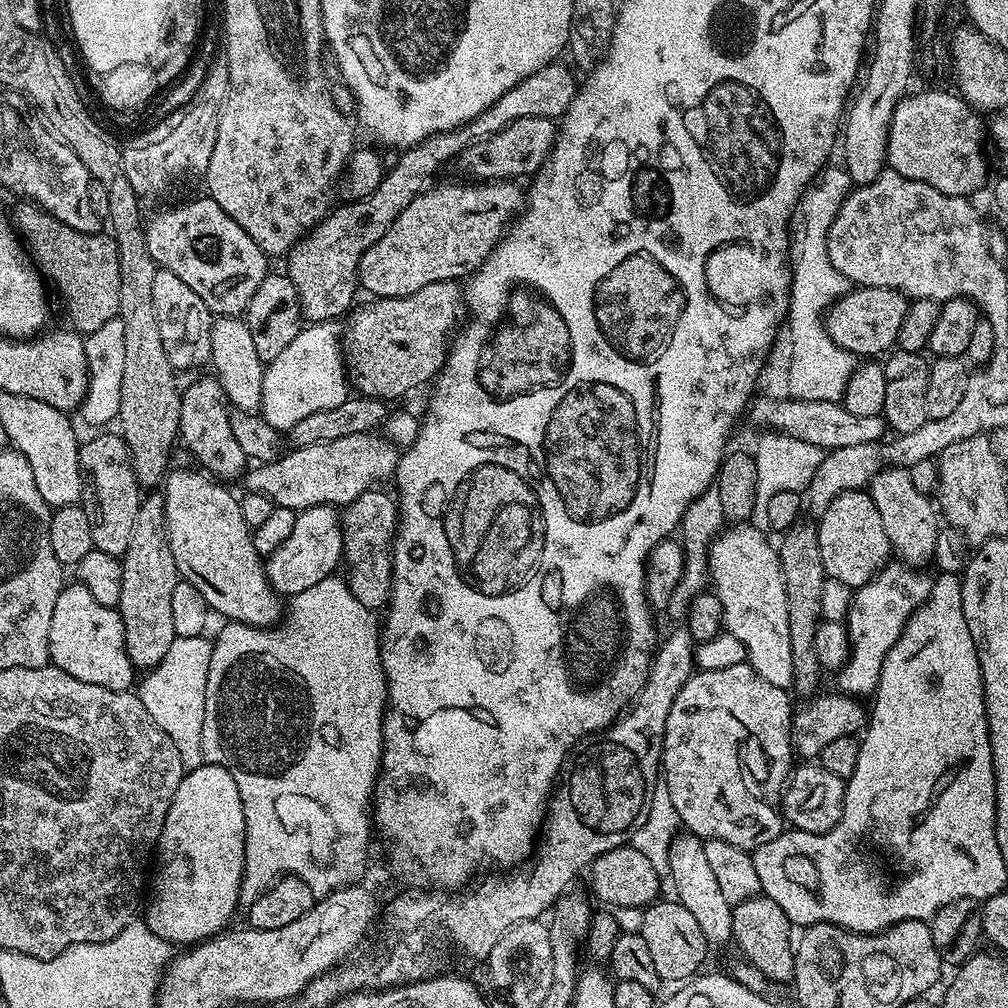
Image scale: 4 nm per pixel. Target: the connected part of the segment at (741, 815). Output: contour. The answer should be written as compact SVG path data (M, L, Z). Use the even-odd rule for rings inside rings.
M745 662L740 665L729 666L720 670L697 670L678 690L678 698L674 698L674 706L670 706L670 718L666 718L666 734L664 735L664 755L662 757L662 778L670 790L670 802L674 802L674 810L678 810L678 818L681 825L691 835L699 836L701 840L721 840L730 842L730 846L738 846L755 850L762 847L766 842L778 838L785 831L786 821L781 809L777 807L781 803L782 793L787 785L788 777L794 771L794 745L792 742L792 717L794 715L793 697L789 689L779 688L766 682L762 674L753 670L752 665Z

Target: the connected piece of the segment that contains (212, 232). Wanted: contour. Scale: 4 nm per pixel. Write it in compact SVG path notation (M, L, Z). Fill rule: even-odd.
M211 198L204 200L192 200L189 204L180 204L177 208L168 208L165 212L160 212L156 220L147 221L144 228L144 243L150 250L150 258L162 268L168 268L170 274L178 274L202 302L206 302L208 311L216 316L239 317L248 308L250 298L254 296L254 290L262 284L262 278L270 271L269 257L264 255L264 251L257 246L254 238L218 206Z

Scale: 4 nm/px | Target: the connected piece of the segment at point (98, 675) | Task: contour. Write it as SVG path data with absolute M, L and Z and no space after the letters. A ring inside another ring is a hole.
M79 582L65 583L54 605L50 621L48 659L51 667L78 678L78 682L91 682L93 686L106 686L106 690L127 692L133 687L134 669L126 654L126 638L122 618L117 609L102 606L90 590Z

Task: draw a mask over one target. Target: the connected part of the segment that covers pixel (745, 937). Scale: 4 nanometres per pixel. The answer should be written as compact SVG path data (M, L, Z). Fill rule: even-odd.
M761 894L735 905L732 917L734 918L732 935L735 943L740 943L740 948L744 951L743 959L753 964L764 975L765 981L777 980L780 984L789 983L794 974L796 954L794 936L792 940L794 925L786 918L786 910L782 910L782 906L774 902L774 898Z

